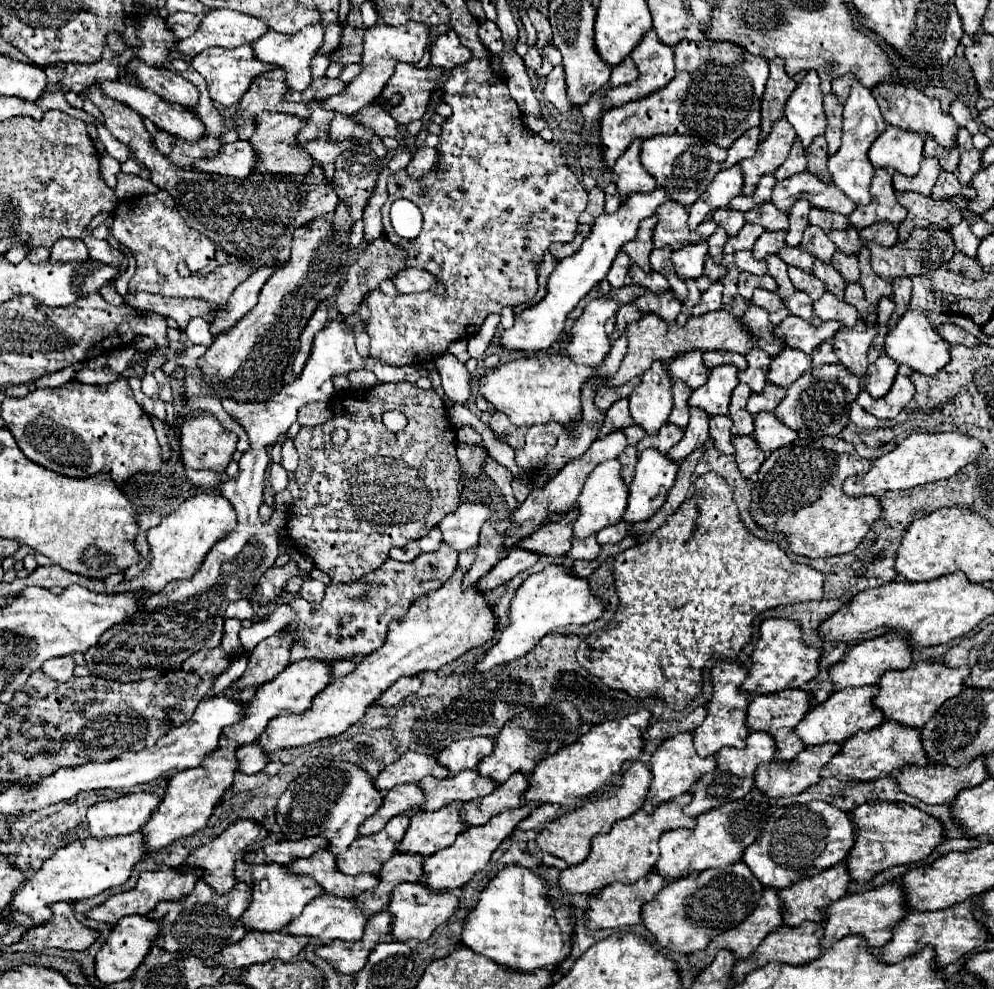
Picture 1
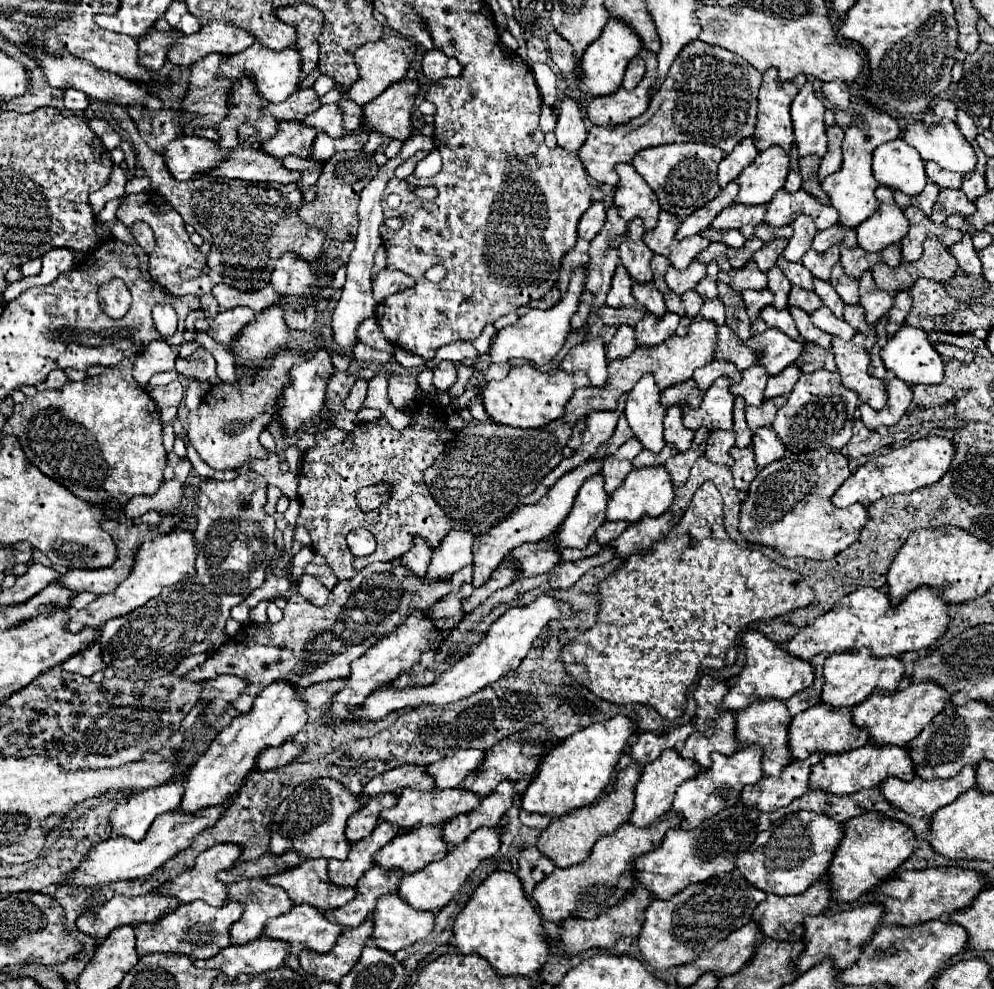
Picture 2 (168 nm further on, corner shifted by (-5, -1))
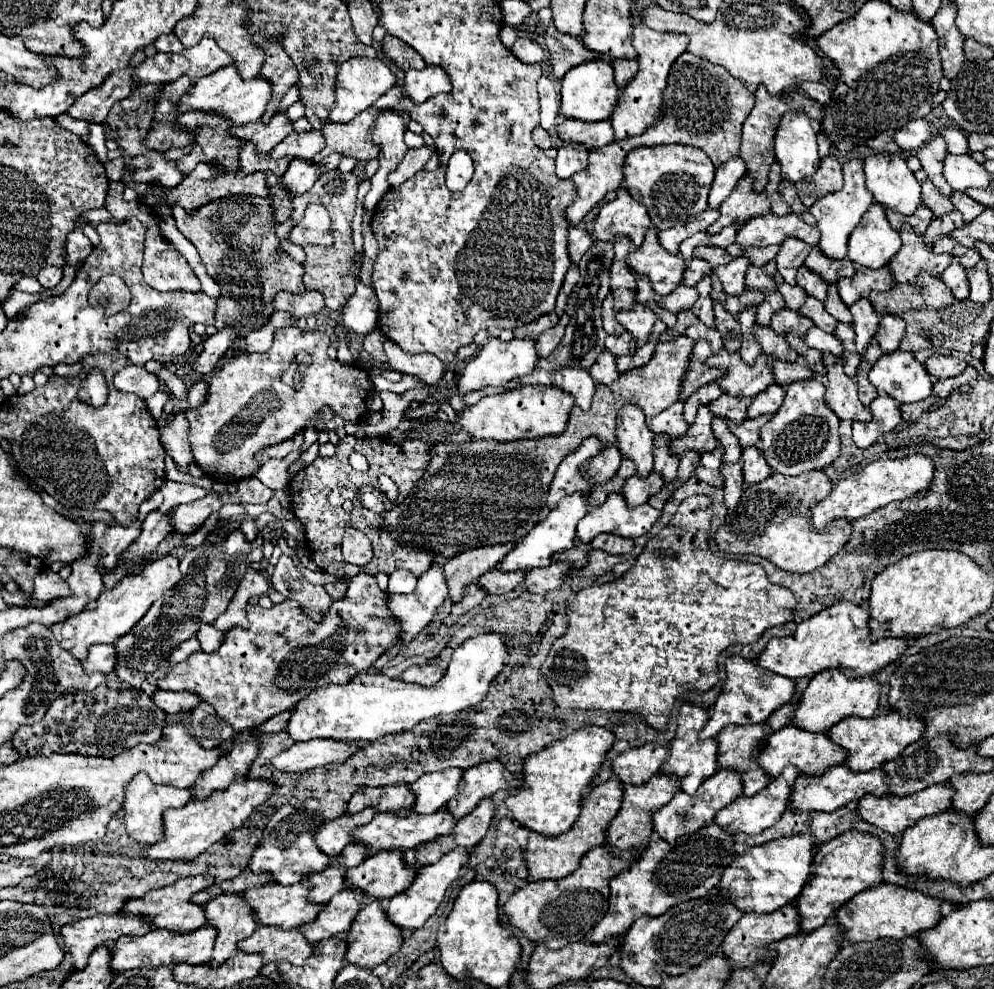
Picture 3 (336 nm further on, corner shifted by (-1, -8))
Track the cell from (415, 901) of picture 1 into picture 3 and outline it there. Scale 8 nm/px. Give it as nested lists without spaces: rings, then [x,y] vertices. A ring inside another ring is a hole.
[[[365,901],[343,939],[347,943],[345,963],[357,965],[357,967],[365,967],[365,969],[373,969],[375,965],[385,963],[401,947],[401,943],[403,943],[401,929],[397,929],[395,925],[391,925],[389,919],[383,915],[381,901]]]

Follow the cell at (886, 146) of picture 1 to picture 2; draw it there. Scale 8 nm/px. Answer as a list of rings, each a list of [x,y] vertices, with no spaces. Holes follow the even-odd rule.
[[[903,138],[881,144],[873,154],[873,176],[879,184],[905,194],[919,194],[927,184],[925,162]]]

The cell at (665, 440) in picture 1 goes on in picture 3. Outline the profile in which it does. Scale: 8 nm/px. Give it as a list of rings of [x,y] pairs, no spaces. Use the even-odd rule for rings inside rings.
[[[651,473],[649,479],[641,481],[639,477],[631,477],[629,481],[625,481],[625,489],[623,489],[623,497],[627,501],[627,507],[633,509],[637,505],[647,503],[647,499],[655,493],[659,493],[663,487],[661,477],[657,477],[657,473]]]

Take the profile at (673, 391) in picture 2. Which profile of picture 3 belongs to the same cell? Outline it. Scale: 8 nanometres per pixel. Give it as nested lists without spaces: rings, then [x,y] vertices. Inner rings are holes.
[[[681,401],[673,403],[669,409],[657,413],[653,417],[647,417],[647,425],[655,435],[669,435],[671,439],[683,437],[689,429],[689,425],[685,425],[685,419],[683,419],[683,403]]]

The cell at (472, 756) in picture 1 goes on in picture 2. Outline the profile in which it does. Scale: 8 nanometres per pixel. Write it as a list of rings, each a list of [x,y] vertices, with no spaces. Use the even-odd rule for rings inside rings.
[[[467,748],[467,750],[457,750],[455,756],[443,758],[441,762],[435,762],[427,766],[427,772],[433,774],[435,786],[437,788],[457,788],[467,774],[477,770],[477,766],[483,762],[485,752]]]

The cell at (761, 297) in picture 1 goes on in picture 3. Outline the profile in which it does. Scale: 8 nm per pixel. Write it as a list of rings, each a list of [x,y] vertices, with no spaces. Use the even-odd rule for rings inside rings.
[[[755,325],[755,339],[761,345],[761,353],[767,357],[773,357],[777,361],[795,361],[795,353],[789,349],[787,341],[783,337],[777,337],[773,329]]]

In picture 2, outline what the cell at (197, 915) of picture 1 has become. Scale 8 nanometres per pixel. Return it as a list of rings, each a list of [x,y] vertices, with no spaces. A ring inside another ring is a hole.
[[[193,900],[189,904],[181,904],[175,912],[165,914],[157,922],[145,922],[135,926],[135,938],[137,938],[137,954],[155,954],[155,952],[175,952],[175,954],[187,954],[191,960],[207,960],[213,958],[219,950],[231,946],[231,934],[229,928],[235,924],[245,906],[237,900],[227,900],[221,908],[213,908],[203,900]]]

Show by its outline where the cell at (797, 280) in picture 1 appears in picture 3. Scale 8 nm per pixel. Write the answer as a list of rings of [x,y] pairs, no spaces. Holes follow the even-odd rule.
[[[781,309],[773,315],[771,319],[771,329],[777,335],[787,335],[793,333],[797,337],[805,337],[805,333],[813,327],[813,321],[803,321],[801,313],[793,313],[789,309]]]

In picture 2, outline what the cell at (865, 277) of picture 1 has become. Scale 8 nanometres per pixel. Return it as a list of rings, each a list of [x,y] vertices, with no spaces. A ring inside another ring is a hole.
[[[869,270],[859,278],[859,296],[859,304],[865,308],[865,318],[869,324],[883,318],[893,306],[893,294],[881,290]]]

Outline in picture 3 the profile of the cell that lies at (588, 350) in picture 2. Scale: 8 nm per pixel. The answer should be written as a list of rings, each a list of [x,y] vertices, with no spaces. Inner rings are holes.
[[[561,369],[555,373],[555,383],[557,389],[569,393],[575,397],[575,405],[581,411],[587,411],[595,393],[595,383],[589,375],[589,371],[583,369]]]

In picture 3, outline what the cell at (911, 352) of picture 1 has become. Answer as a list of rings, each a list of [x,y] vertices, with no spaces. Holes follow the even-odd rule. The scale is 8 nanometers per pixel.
[[[907,351],[883,355],[869,371],[869,383],[899,403],[915,403],[931,395],[933,383],[925,367]]]

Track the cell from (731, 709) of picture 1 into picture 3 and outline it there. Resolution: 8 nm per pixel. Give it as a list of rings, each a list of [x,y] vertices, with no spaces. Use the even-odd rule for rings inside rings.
[[[691,703],[681,705],[679,715],[677,715],[677,733],[675,733],[675,739],[671,741],[671,745],[669,745],[669,759],[661,765],[661,773],[679,777],[681,779],[679,781],[681,791],[691,793],[691,795],[697,791],[697,787],[707,777],[717,773],[717,741],[715,739],[705,739],[705,741],[699,739],[699,731],[705,727],[707,719],[709,719],[709,715],[703,707],[697,707],[697,705],[691,705]]]

